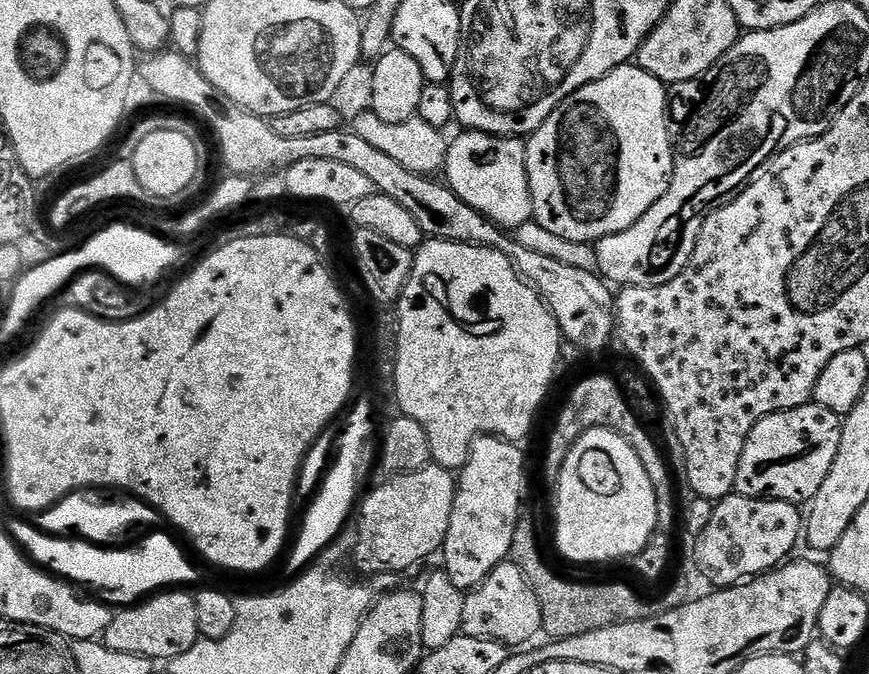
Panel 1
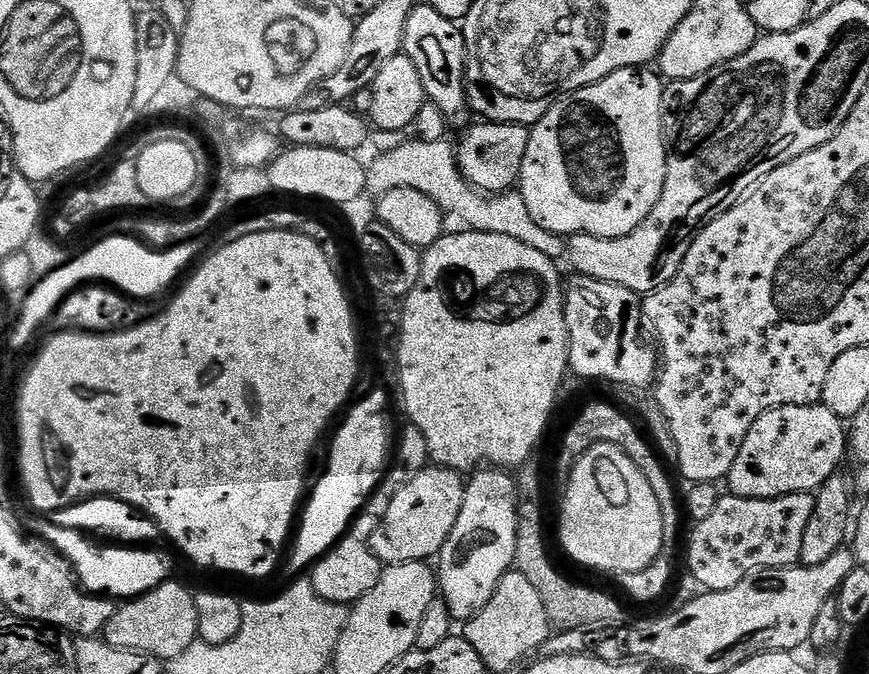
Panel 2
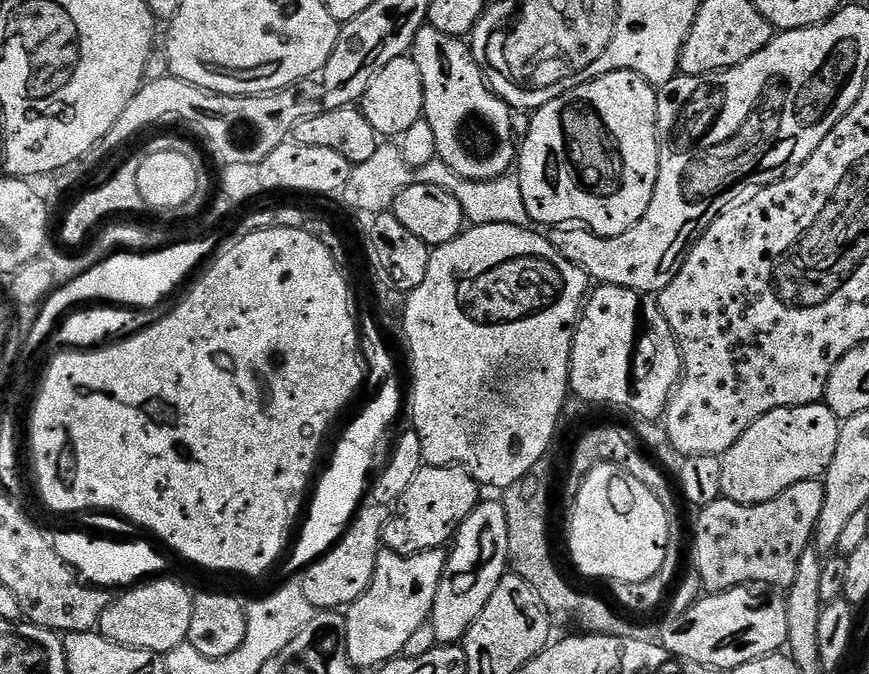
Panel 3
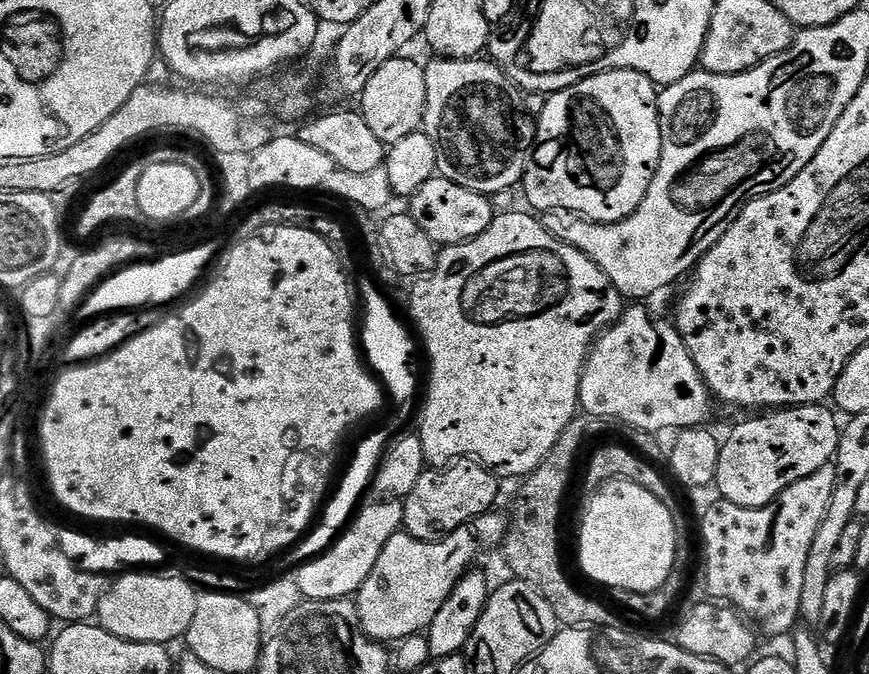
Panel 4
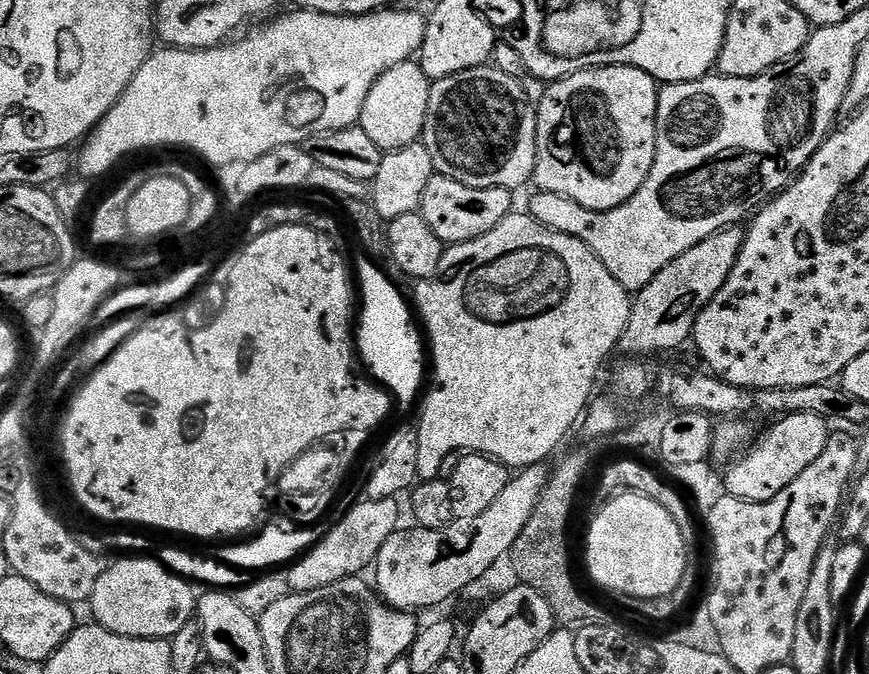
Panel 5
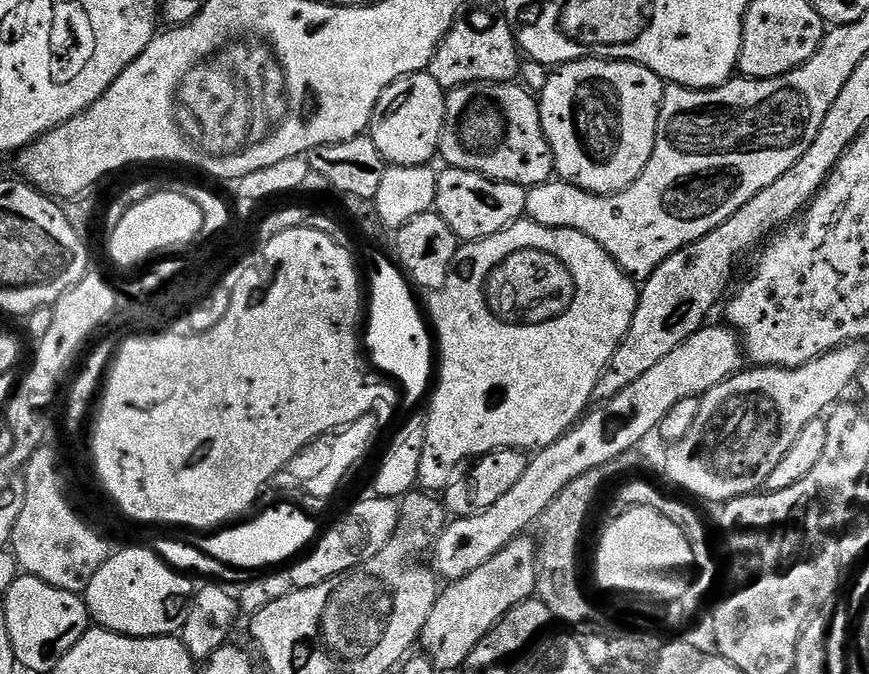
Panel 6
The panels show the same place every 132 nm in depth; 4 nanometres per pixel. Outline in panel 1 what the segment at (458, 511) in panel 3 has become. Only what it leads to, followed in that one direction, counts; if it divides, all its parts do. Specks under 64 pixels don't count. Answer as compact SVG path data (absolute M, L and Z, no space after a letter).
M431 463L417 472L407 472L385 481L364 501L359 501L360 525L354 534L354 563L367 574L404 574L407 568L443 549L446 530L450 530L450 514L454 510L457 477L449 469Z

